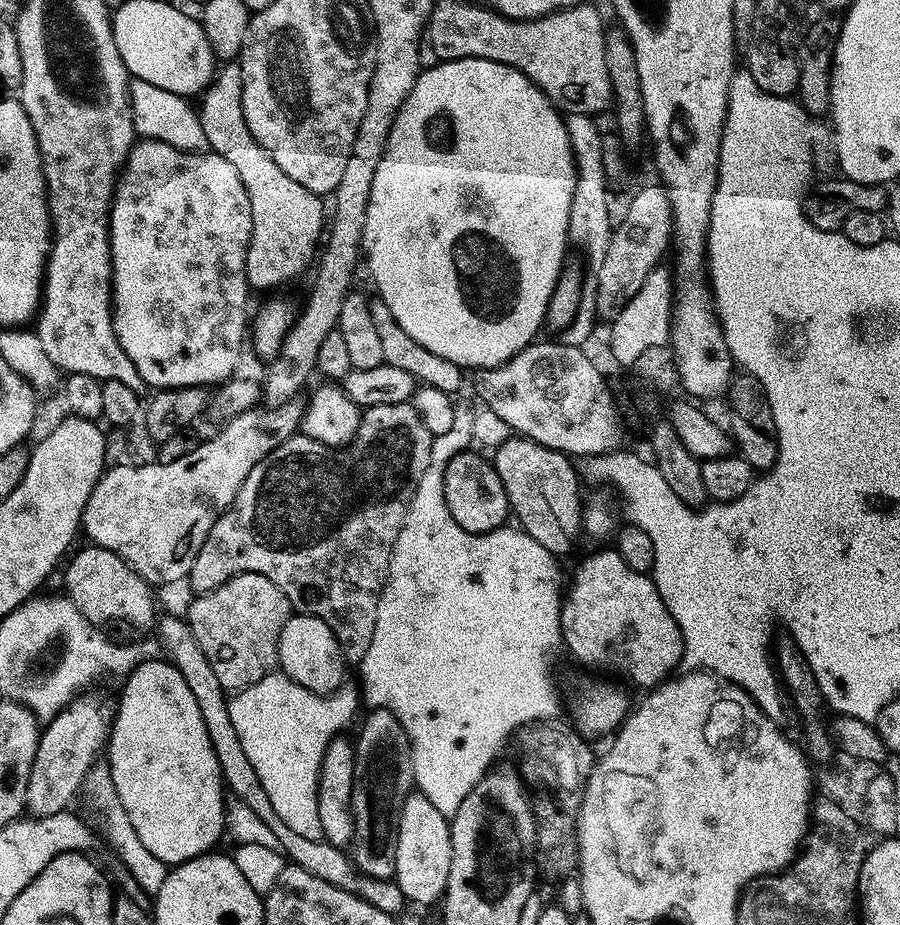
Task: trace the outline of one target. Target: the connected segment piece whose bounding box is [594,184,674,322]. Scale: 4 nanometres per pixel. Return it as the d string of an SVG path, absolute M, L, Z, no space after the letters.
M654 184L640 189L633 196L621 222L619 219L613 227L606 257L596 266L596 309L603 319L606 318L605 321L615 320L626 302L638 294L646 278L663 261L660 259L667 248L669 251L674 238L672 228L673 210L663 185Z

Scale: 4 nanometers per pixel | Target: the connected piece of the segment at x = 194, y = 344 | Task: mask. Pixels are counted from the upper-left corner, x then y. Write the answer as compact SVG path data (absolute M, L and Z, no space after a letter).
M137 139L133 144L128 162L124 165L112 194L110 214L110 254L112 255L112 325L118 342L126 356L134 362L134 368L152 390L166 388L203 388L208 384L220 386L237 375L240 351L246 348L246 333L250 328L250 308L248 312L248 275L246 274L246 250L252 237L252 211L246 186L238 178L238 170L226 162L217 152L184 152L161 140Z

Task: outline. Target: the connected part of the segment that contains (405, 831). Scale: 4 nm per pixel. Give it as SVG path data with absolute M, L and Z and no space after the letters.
M413 791L406 798L398 826L396 875L394 881L402 894L412 904L432 904L443 897L450 878L452 830L449 817L442 813L420 791Z

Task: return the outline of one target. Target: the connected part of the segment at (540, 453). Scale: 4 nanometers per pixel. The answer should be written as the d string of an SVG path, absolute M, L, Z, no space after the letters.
M519 434L513 435L494 452L494 467L498 478L502 478L502 486L506 490L508 506L514 520L516 516L515 523L528 532L530 538L534 538L534 542L546 546L546 550L554 554L570 551L572 543L582 536L585 505L580 504L581 477L578 475L577 465L575 468L571 463L573 461L567 455L540 445L536 441L525 439Z

